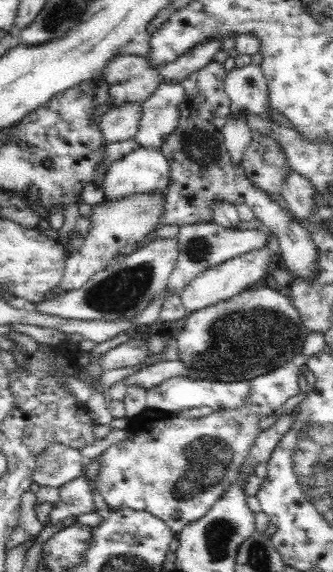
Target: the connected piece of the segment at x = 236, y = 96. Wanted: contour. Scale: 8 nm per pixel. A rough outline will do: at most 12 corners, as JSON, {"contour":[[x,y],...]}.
{"contour":[[261,65],[227,73],[225,93],[234,109],[273,119],[297,130],[271,110]]}

